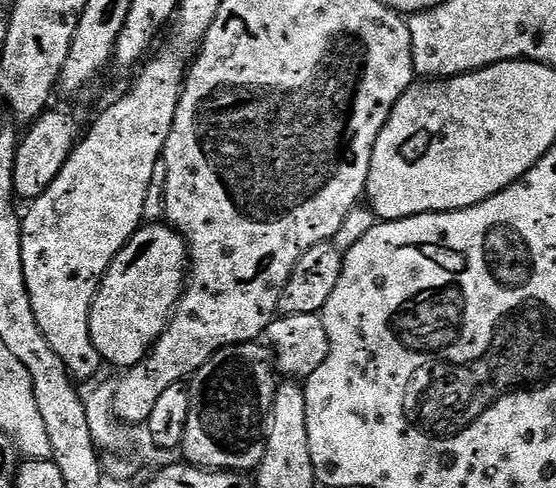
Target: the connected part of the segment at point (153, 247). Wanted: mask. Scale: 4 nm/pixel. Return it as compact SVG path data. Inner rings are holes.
M143 223L132 238L116 254L116 258L102 275L102 282L98 292L94 295L94 305L90 311L90 333L96 350L101 354L107 365L115 364L118 370L125 370L136 366L146 357L154 343L162 337L166 326L173 316L178 300L182 296L182 289L186 286L188 275L188 249L186 239L179 234L177 228L169 223Z

